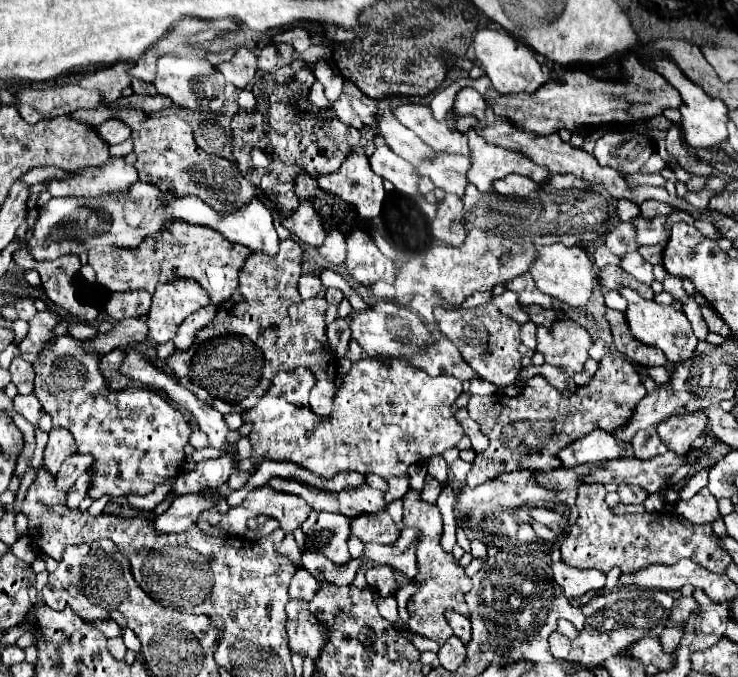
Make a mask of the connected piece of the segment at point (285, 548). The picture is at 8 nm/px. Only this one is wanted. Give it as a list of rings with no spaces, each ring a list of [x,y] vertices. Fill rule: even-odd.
[[[286,534],[286,538],[280,542],[280,552],[284,552],[286,556],[292,556],[292,560],[296,560],[296,566],[300,568],[300,556],[302,554],[300,554],[300,548],[298,548],[292,534]]]

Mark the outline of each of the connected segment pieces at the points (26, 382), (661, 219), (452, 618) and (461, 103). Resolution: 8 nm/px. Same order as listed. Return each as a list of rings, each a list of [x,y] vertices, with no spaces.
[[[16,356],[10,364],[12,384],[18,388],[18,394],[32,394],[34,390],[34,366],[24,358]]]
[[[638,216],[632,220],[632,224],[638,228],[638,244],[662,244],[670,236],[670,230],[666,228],[666,216],[656,216],[654,220]]]
[[[446,610],[446,618],[448,618],[448,624],[452,626],[454,634],[466,644],[470,640],[470,620],[458,612],[452,612],[452,610]]]
[[[466,86],[466,88],[460,88],[458,90],[456,100],[454,100],[454,108],[460,114],[474,114],[476,118],[482,120],[482,116],[478,112],[484,112],[486,110],[486,102],[482,100],[482,96],[474,88]]]

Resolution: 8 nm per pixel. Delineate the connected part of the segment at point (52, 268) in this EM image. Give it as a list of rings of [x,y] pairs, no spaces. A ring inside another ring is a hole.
[[[18,248],[12,254],[12,260],[20,264],[22,268],[34,268],[40,278],[46,296],[64,312],[68,312],[74,318],[80,318],[84,322],[94,322],[98,318],[98,310],[94,306],[80,304],[74,294],[74,276],[80,270],[80,258],[78,254],[66,254],[56,260],[36,260],[28,248]]]

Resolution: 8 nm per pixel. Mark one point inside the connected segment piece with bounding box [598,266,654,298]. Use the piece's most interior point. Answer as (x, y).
(612, 277)

